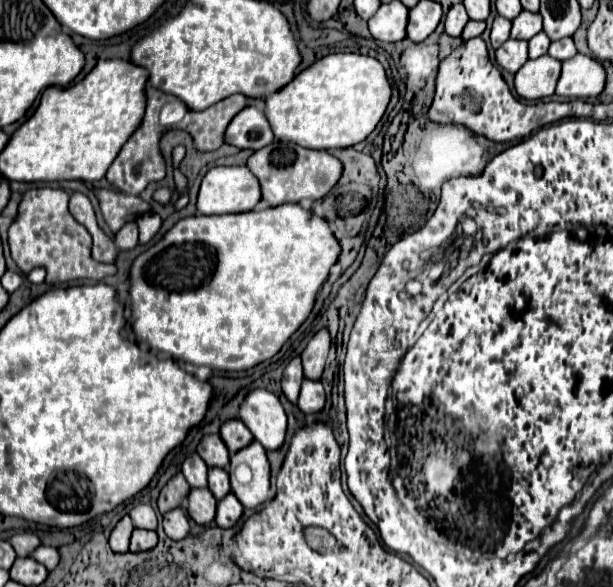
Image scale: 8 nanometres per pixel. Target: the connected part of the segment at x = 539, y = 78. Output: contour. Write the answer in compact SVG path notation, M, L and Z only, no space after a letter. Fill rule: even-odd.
M540 56L536 60L528 60L516 72L516 92L526 100L540 100L554 96L556 80L560 78L560 60L552 56Z

